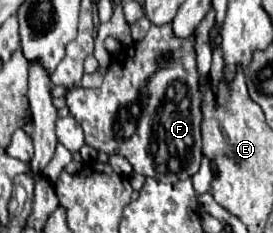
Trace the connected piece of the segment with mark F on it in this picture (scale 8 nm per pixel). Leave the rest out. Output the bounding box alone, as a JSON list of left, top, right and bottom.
[65,23,203,183]

